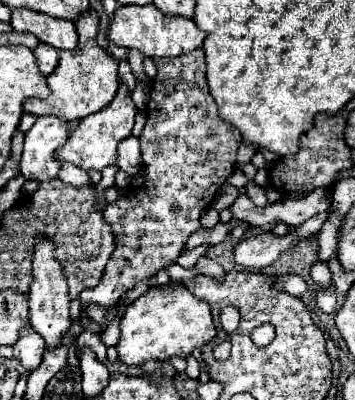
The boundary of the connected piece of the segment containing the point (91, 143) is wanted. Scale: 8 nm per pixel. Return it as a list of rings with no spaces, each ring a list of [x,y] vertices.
[[[119,84],[119,90],[117,90],[117,96],[113,98],[113,102],[109,102],[103,110],[83,118],[79,128],[75,128],[73,134],[69,136],[69,140],[65,142],[65,146],[55,152],[55,158],[59,162],[71,162],[83,170],[101,172],[107,166],[115,166],[117,164],[117,144],[121,140],[125,140],[127,136],[131,136],[131,130],[135,124],[135,112],[137,110],[131,100],[131,90],[125,84]]]

